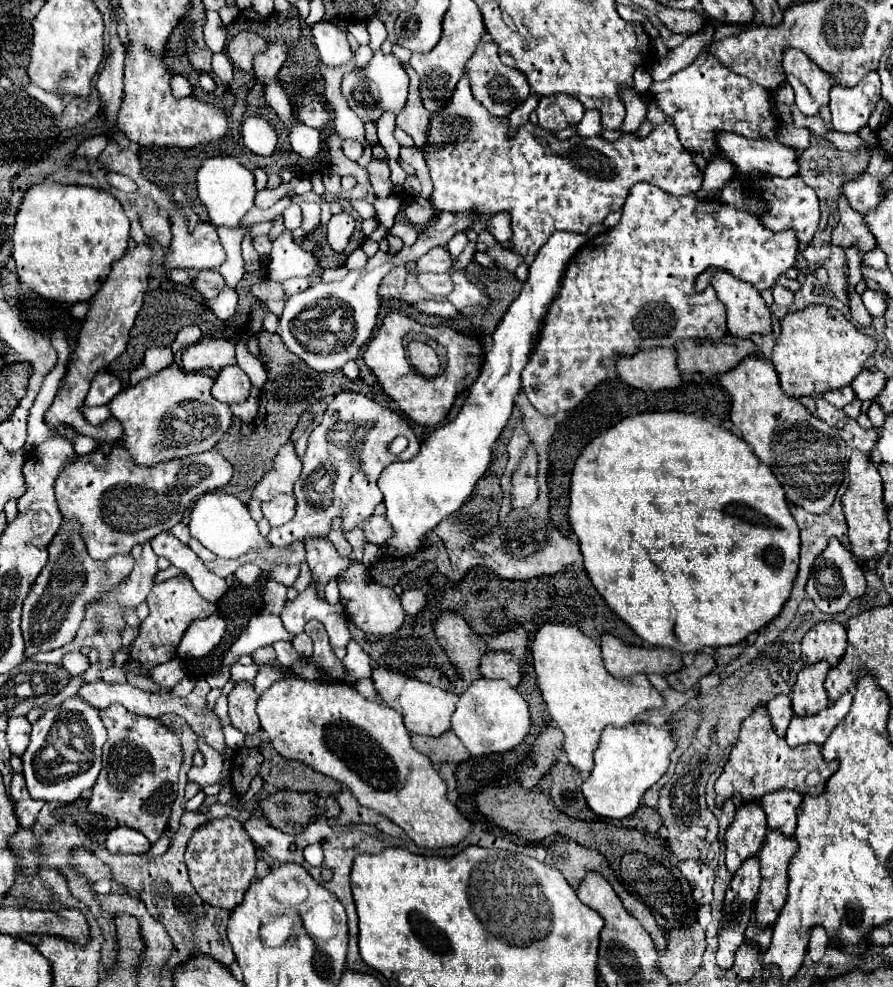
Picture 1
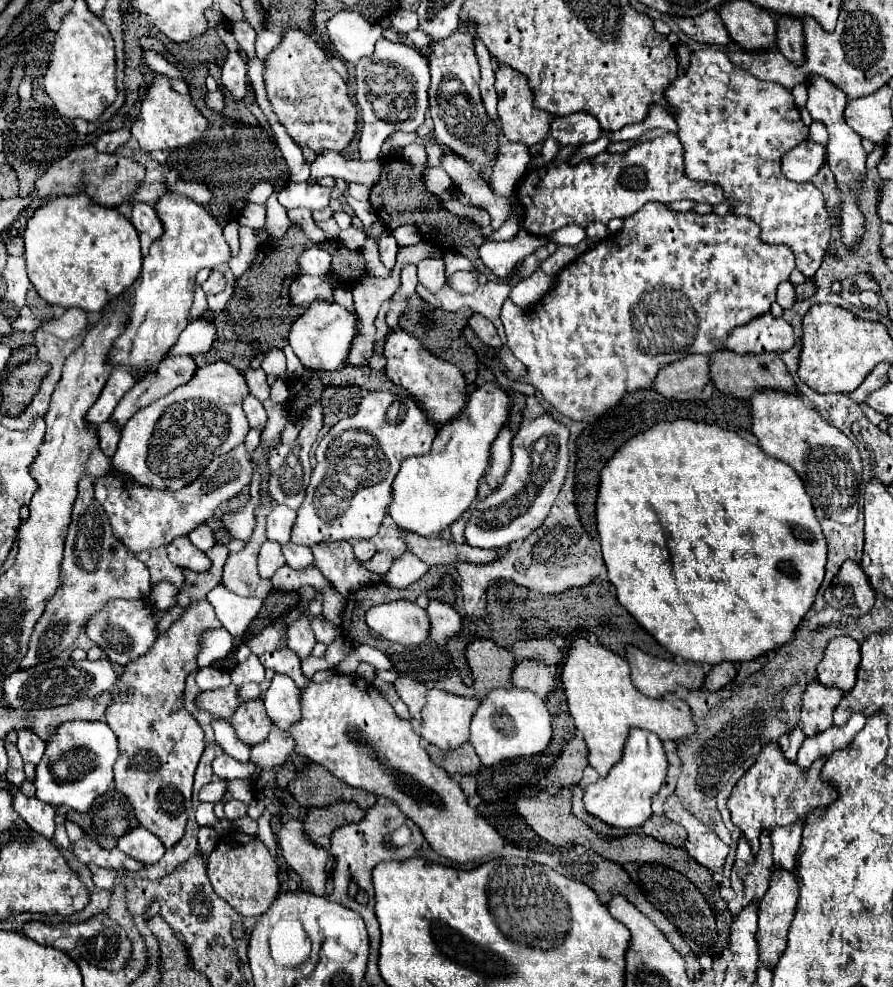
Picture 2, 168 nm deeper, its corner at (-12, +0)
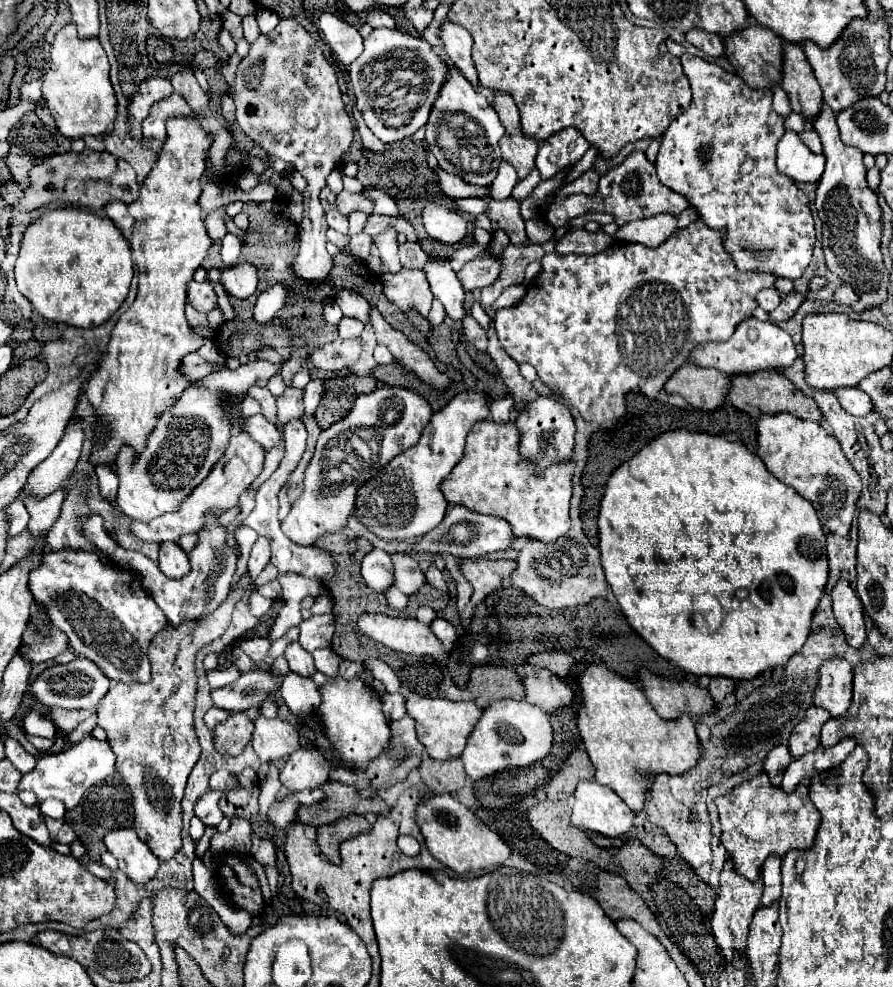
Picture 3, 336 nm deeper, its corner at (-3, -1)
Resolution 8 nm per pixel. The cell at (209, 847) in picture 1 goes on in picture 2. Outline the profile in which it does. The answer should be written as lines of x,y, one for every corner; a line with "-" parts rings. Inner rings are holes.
240,831
226,835
206,857
206,869
216,895
230,903
243,916
262,915
280,889
278,865
268,847
256,835
246,835

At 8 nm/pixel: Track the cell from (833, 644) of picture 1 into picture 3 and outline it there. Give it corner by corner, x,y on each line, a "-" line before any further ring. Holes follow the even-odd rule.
827,660
821,668
813,704
827,710
831,718
845,716
853,698
853,668
847,660

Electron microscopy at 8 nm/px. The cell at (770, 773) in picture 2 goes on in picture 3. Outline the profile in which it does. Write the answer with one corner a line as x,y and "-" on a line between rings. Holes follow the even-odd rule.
767,774
745,780
733,788
727,796
715,798
719,822
721,822
721,844
729,852
733,870
747,880
759,878
761,866
769,856
785,856
789,850
809,850
813,846
819,812
807,796
807,782
795,792
785,794
781,788
771,786

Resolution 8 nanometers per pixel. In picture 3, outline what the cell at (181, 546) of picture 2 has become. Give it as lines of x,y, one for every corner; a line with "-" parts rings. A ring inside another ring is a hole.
173,542
161,544
161,548
159,548
159,570
167,578
185,576
187,568
191,568
187,564
187,554
177,544
173,544

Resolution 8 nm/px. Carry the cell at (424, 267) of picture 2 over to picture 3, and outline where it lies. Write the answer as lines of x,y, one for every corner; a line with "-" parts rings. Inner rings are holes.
401,268
397,274
385,272
381,276
385,296
399,306
399,310
417,310
419,316
427,316
433,302
433,292
423,270

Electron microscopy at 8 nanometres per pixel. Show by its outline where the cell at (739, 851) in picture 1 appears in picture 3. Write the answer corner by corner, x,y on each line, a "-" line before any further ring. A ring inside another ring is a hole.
731,860
725,862
723,872
721,872
719,896
717,896
717,902
715,902
715,914
711,918
711,928
713,928
715,942
721,946
721,952
723,952
727,962
731,962
735,958
735,954
743,954
745,952
749,924
751,924
751,918
753,918
755,910
759,908
761,890
763,890
761,878
757,882
743,880
743,876
735,876
731,872

